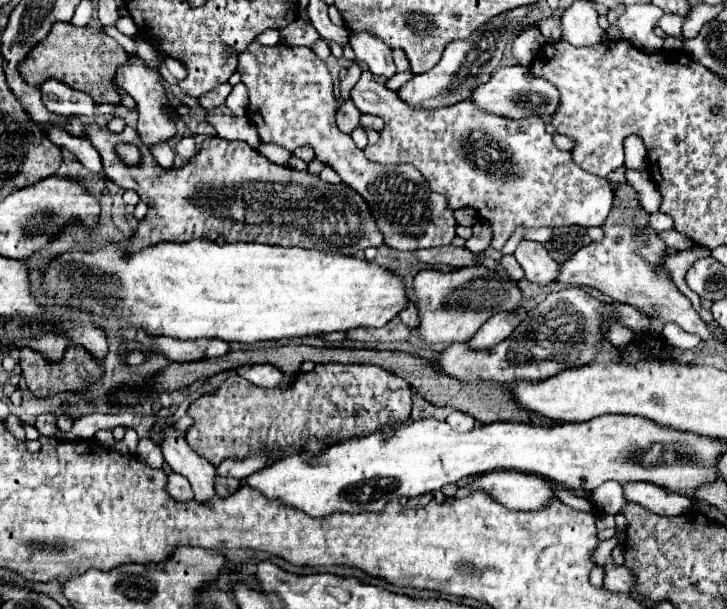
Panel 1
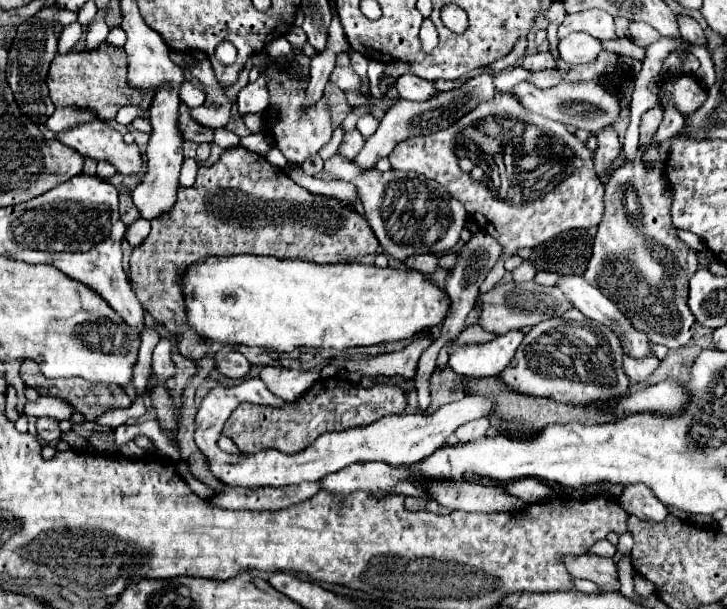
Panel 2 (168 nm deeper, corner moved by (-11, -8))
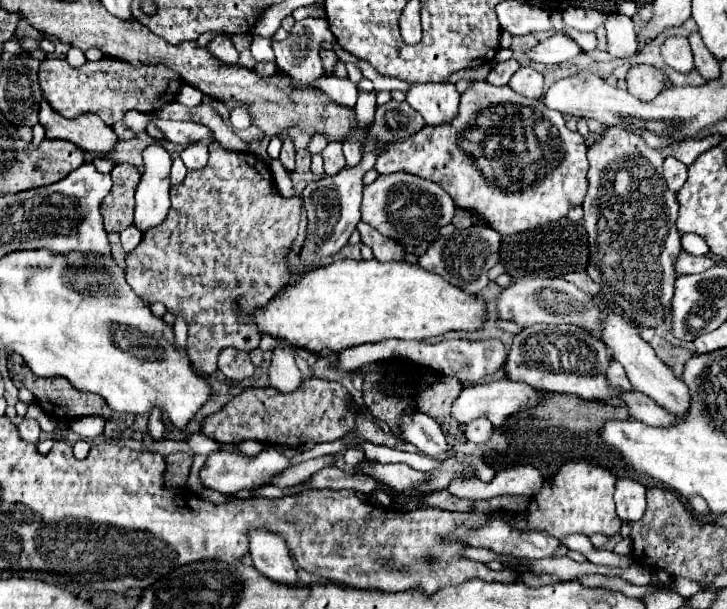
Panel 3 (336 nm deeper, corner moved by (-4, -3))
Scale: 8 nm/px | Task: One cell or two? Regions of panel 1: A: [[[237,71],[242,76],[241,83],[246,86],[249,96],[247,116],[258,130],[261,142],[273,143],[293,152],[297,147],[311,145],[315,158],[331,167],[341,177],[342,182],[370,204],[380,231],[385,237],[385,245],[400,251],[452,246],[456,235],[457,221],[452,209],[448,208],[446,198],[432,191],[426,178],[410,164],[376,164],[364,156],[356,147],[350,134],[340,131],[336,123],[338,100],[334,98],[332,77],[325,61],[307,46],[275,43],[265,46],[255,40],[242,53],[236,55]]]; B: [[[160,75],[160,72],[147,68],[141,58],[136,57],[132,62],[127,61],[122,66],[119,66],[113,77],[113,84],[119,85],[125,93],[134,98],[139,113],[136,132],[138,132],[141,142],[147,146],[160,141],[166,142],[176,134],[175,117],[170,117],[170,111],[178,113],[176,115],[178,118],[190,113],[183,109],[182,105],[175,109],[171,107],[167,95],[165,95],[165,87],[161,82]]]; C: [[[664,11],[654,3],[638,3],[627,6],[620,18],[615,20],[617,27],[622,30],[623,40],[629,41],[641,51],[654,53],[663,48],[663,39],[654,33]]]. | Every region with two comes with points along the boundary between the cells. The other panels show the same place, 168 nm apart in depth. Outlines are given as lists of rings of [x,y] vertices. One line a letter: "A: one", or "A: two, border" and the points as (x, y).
A: one
B: one
C: one

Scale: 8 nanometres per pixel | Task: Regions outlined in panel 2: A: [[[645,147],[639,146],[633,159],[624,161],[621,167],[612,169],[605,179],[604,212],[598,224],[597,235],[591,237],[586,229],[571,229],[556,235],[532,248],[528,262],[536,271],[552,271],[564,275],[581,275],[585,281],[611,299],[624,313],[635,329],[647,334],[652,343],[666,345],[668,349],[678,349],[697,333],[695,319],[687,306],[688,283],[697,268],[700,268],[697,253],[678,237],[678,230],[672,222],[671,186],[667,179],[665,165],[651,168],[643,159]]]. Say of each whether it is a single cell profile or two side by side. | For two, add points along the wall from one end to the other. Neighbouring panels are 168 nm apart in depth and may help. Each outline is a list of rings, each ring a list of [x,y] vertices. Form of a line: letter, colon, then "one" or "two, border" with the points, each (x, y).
A: two, border (594, 237), (591, 254), (583, 275)

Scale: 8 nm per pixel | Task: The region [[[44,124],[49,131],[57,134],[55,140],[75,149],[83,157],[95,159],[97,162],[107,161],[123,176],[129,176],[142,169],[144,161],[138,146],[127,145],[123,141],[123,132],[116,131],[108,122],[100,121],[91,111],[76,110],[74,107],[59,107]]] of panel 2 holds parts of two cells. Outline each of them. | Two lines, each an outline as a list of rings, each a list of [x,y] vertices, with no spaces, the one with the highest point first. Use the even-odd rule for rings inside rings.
[[[59,107],[44,124],[49,131],[59,133],[74,127],[75,124],[86,123],[94,118],[96,118],[96,114],[92,114],[91,111],[76,110],[74,107]]]
[[[99,118],[88,120],[86,123],[75,124],[74,127],[56,134],[55,140],[75,149],[83,157],[95,159],[97,162],[107,161],[123,176],[139,172],[144,164],[138,146],[136,144],[127,145],[123,141],[123,132],[116,131],[108,122],[100,121]]]

